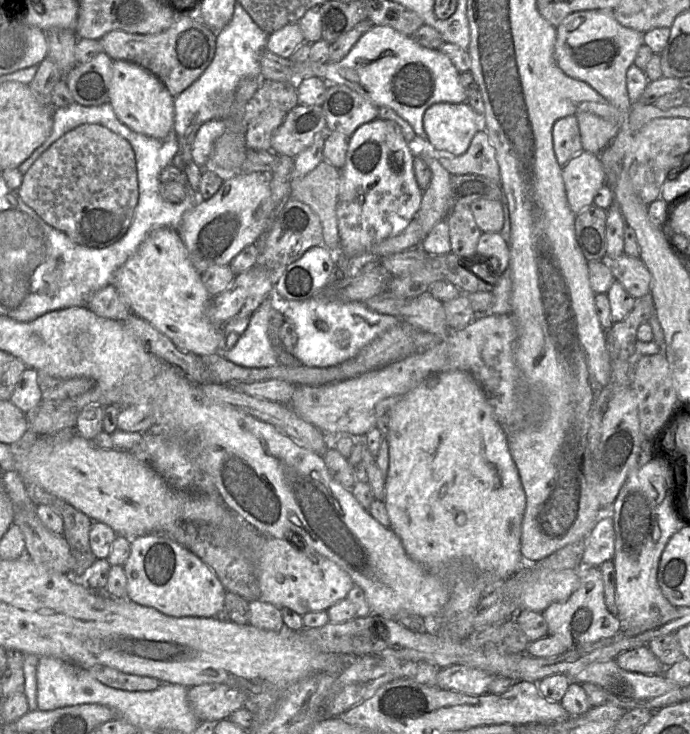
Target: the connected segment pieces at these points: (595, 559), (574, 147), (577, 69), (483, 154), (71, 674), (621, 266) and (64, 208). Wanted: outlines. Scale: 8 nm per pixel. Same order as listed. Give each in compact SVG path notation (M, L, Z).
M606 516L600 519L590 534L585 538L582 555L582 566L600 565L607 560L613 560L615 555L614 520Z
M569 115L558 119L553 126L553 147L560 166L564 166L576 154L582 151L580 129L576 115Z
M614 10L574 12L556 27L555 61L566 75L588 84L620 111L628 114L632 103L627 91L626 74L634 63L639 47L644 44L643 34L621 25L614 16Z
M483 128L477 131L463 154L437 154L437 158L451 175L480 175L500 183L495 149Z
M43 656L39 658L37 666L37 706L39 711L50 711L58 708L82 705L83 702L91 702L91 700L84 700L87 697L85 686L88 686L86 681L92 680L94 677L89 668L81 667L69 661L61 660L51 656Z
M622 254L618 258L606 260L614 278L635 299L651 293L651 274L640 257Z
M82 124L56 140L24 174L17 190L23 202L73 242L103 248L128 230L139 199L130 143L100 124Z

